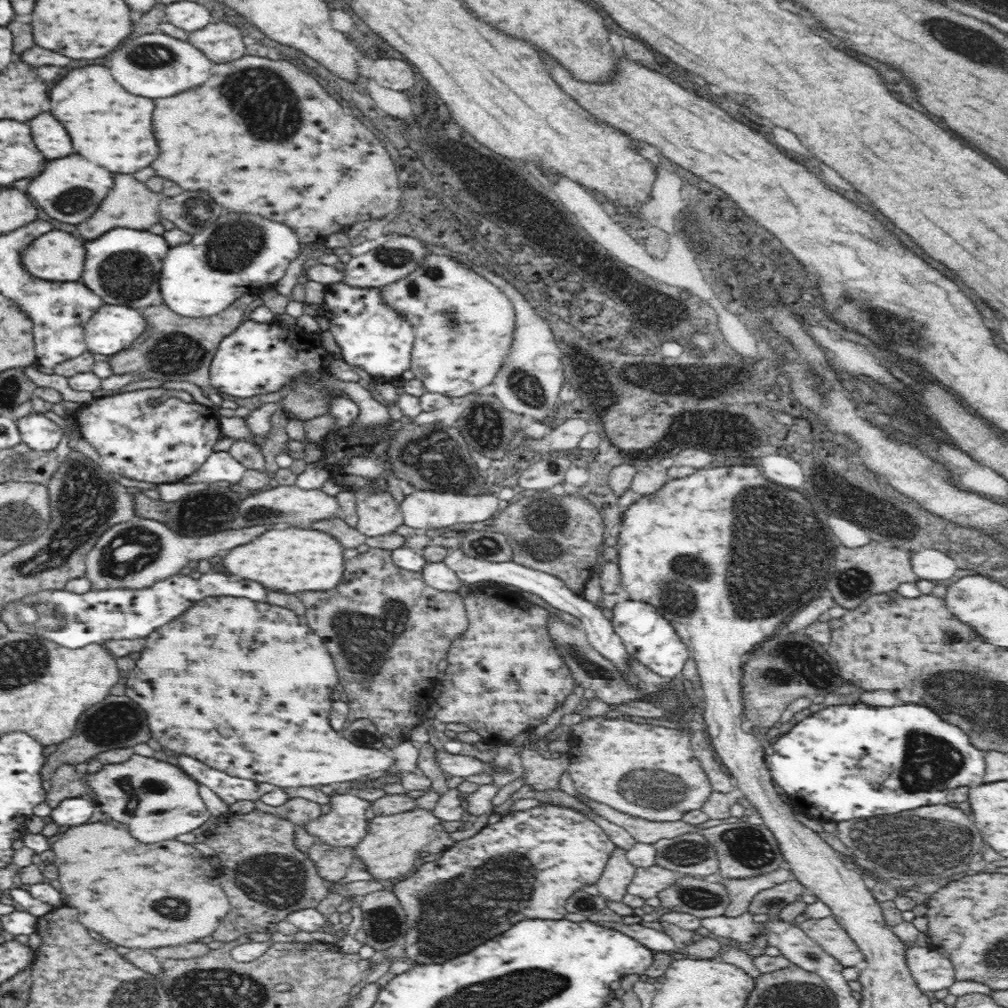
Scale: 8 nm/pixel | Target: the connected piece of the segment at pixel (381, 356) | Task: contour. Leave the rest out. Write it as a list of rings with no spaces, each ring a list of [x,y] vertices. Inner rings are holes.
[[[332,283],[325,285],[324,296],[324,308],[332,312],[332,316],[328,316],[329,330],[340,346],[342,360],[347,365],[362,368],[372,378],[385,381],[400,378],[402,372],[410,368],[415,330],[405,315],[386,304],[380,287]]]

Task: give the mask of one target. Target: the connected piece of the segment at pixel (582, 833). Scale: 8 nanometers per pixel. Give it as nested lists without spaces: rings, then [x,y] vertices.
[[[542,803],[533,805],[526,810],[511,810],[507,814],[502,814],[501,819],[494,824],[487,824],[479,832],[468,839],[457,841],[451,847],[442,851],[440,858],[433,862],[423,863],[411,878],[404,878],[397,884],[394,884],[391,892],[398,898],[400,905],[403,907],[407,917],[408,931],[401,940],[405,947],[402,955],[405,955],[413,964],[424,963],[443,963],[448,958],[458,958],[460,952],[468,954],[468,950],[484,944],[488,938],[494,938],[496,934],[502,934],[508,930],[512,924],[524,920],[524,918],[544,918],[544,920],[560,920],[566,916],[566,904],[576,892],[580,891],[587,885],[596,885],[602,878],[608,859],[618,847],[610,839],[602,827],[593,819],[587,817],[584,813],[570,807]]]

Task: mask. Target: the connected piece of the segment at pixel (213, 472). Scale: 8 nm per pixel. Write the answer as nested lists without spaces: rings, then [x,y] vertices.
[[[214,452],[196,473],[190,477],[186,477],[183,482],[216,483],[218,480],[224,480],[224,482],[237,486],[246,470],[229,452]]]

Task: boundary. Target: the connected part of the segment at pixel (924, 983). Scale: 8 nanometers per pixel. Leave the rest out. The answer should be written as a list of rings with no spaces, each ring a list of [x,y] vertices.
[[[933,947],[908,948],[906,960],[917,987],[923,993],[949,989],[956,982],[952,961]]]

